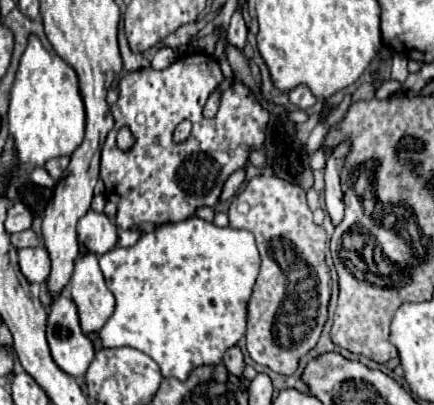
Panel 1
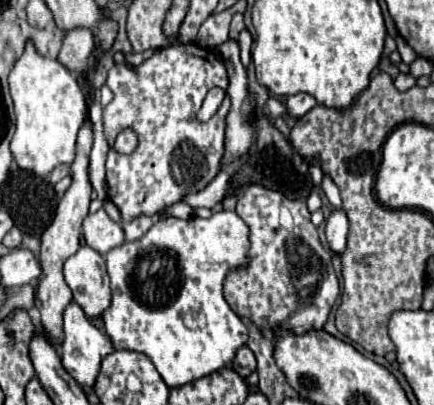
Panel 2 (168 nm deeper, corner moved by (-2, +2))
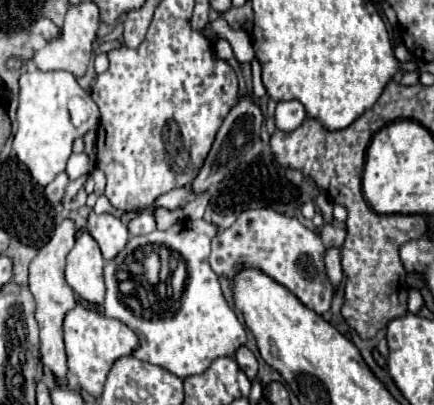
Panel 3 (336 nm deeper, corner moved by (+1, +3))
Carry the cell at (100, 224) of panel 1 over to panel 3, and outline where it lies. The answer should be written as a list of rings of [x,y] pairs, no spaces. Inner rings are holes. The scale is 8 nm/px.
[[[91,211],[87,219],[87,231],[93,235],[93,239],[99,243],[103,257],[109,261],[113,259],[119,251],[125,249],[129,241],[129,231],[127,225],[123,225],[117,217],[113,215],[95,215]]]

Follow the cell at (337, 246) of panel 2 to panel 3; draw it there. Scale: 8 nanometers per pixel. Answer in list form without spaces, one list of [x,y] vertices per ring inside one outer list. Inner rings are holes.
[[[327,249],[325,267],[327,267],[329,281],[331,281],[333,289],[337,291],[339,285],[341,285],[341,279],[343,279],[343,271],[341,271],[341,253],[339,253],[339,249]]]

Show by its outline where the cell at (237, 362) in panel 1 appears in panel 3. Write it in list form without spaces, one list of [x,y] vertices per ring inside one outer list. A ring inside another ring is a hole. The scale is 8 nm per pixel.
[[[243,345],[243,347],[237,349],[235,359],[237,359],[239,367],[247,373],[247,377],[249,377],[251,381],[255,381],[255,377],[257,377],[257,359],[255,359],[255,355]]]

